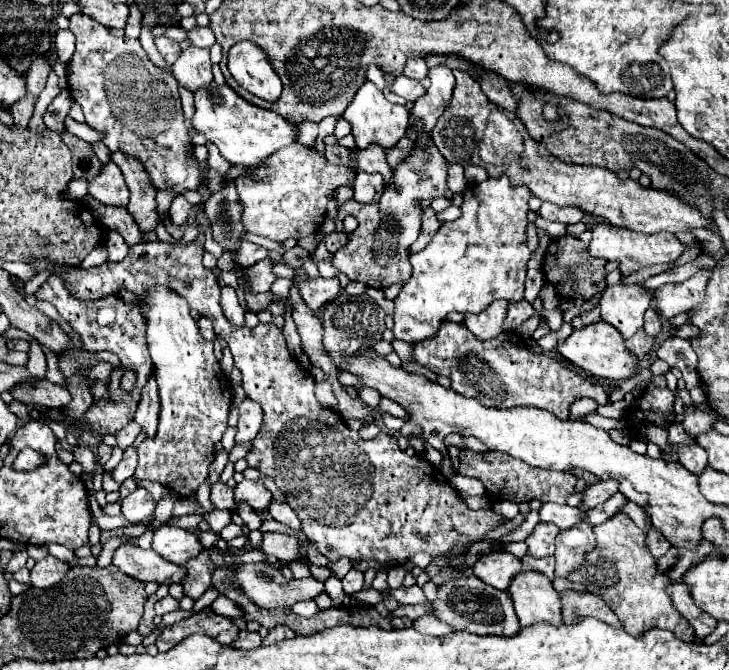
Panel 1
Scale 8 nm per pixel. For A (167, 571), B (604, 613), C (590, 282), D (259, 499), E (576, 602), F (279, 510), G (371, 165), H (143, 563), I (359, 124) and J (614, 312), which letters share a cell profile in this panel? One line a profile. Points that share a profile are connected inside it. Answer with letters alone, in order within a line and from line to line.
A H
B E
C
D
F
G
I
J

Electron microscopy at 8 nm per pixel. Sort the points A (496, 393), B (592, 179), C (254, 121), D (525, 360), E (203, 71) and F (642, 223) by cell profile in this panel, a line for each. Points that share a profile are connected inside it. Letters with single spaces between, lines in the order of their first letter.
A D
B F
C
E

